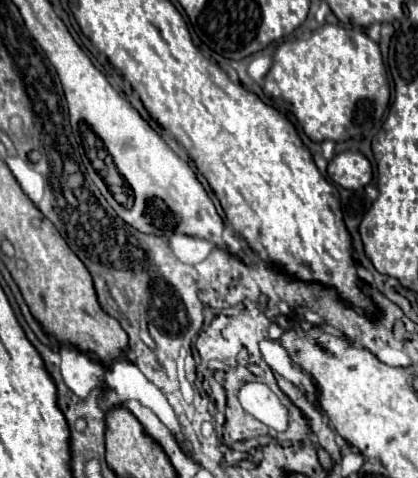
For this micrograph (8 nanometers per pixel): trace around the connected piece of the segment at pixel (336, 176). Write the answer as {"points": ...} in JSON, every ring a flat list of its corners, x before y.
{"points":[[353,151,337,153,327,165,327,173,337,185,353,191,363,189,373,177,371,163,367,161,367,157,363,153]]}

